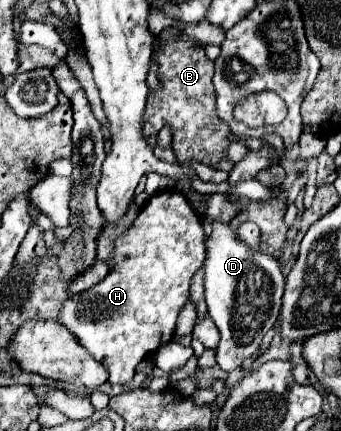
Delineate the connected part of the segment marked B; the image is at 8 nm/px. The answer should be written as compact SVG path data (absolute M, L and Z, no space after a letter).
M177 39L177 41L169 41L169 43L159 43L159 41L155 41L157 45L159 45L159 53L155 55L155 59L159 61L159 79L161 79L161 83L163 83L163 89L161 91L157 91L157 93L149 93L149 97L147 97L147 111L145 111L145 123L143 123L143 133L149 137L149 135L157 135L159 133L159 129L167 123L171 129L173 129L173 149L175 149L175 155L177 155L177 161L179 163L189 163L189 161L197 161L197 163L205 163L205 165L209 165L209 167L213 167L213 169L219 169L219 171L231 171L233 167L235 167L235 163L233 161L229 161L229 157L227 157L227 147L231 145L231 129L227 127L227 123L217 115L217 105L215 105L215 91L213 91L213 87L211 87L211 77L213 77L213 61L209 61L207 57L205 57L205 51L203 51L203 47L201 45L197 45L197 43L193 43L193 41L185 41L185 39Z

